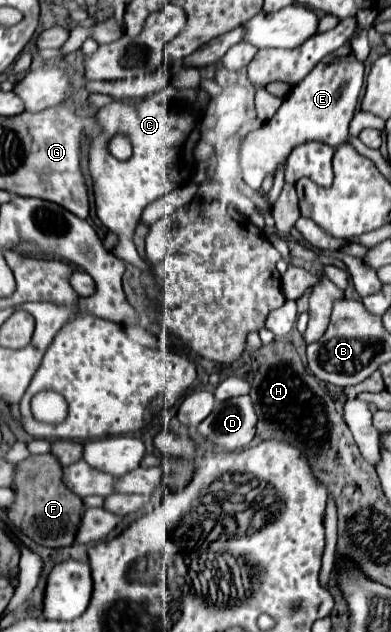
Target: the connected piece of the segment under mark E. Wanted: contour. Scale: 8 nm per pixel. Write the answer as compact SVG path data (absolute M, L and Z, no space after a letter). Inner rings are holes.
M351 46L327 54L299 84L295 84L281 108L261 128L249 132L241 148L241 174L249 188L261 190L267 174L275 176L277 168L289 158L291 150L305 142L325 142L333 148L347 140L347 128L357 108L363 86L365 66L357 60Z

